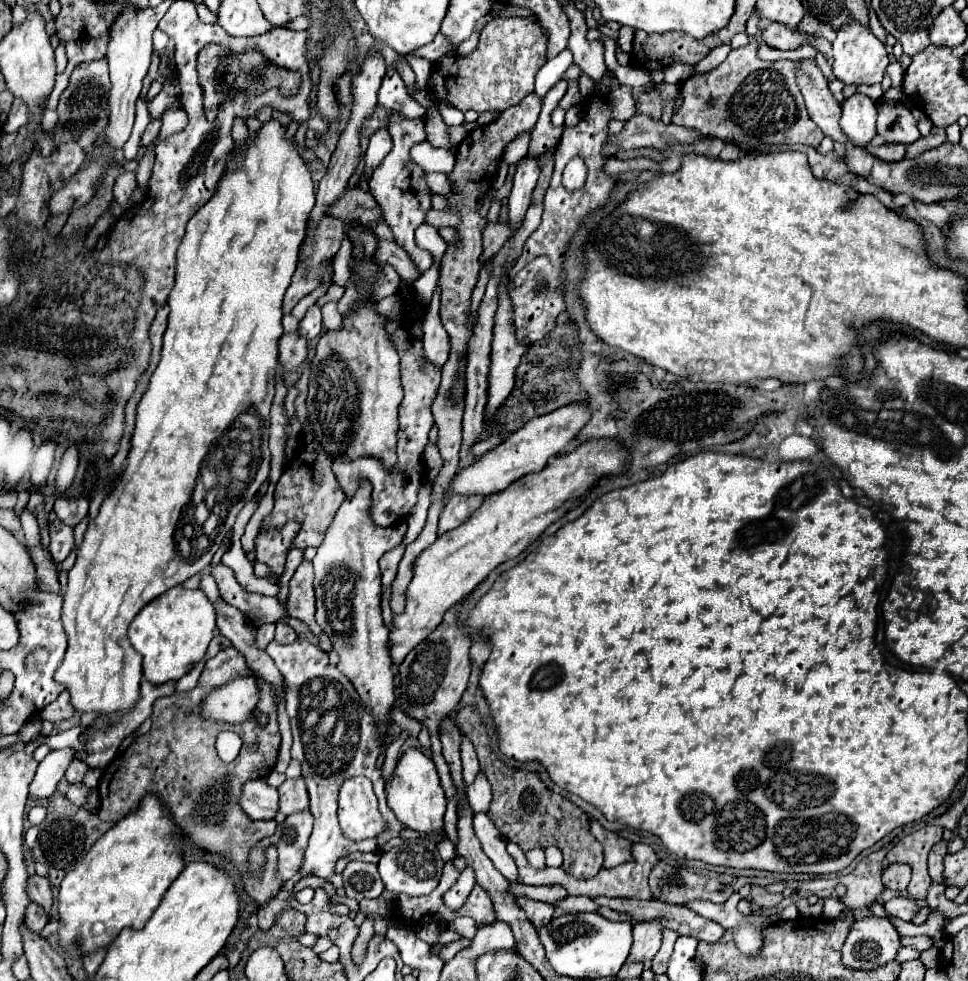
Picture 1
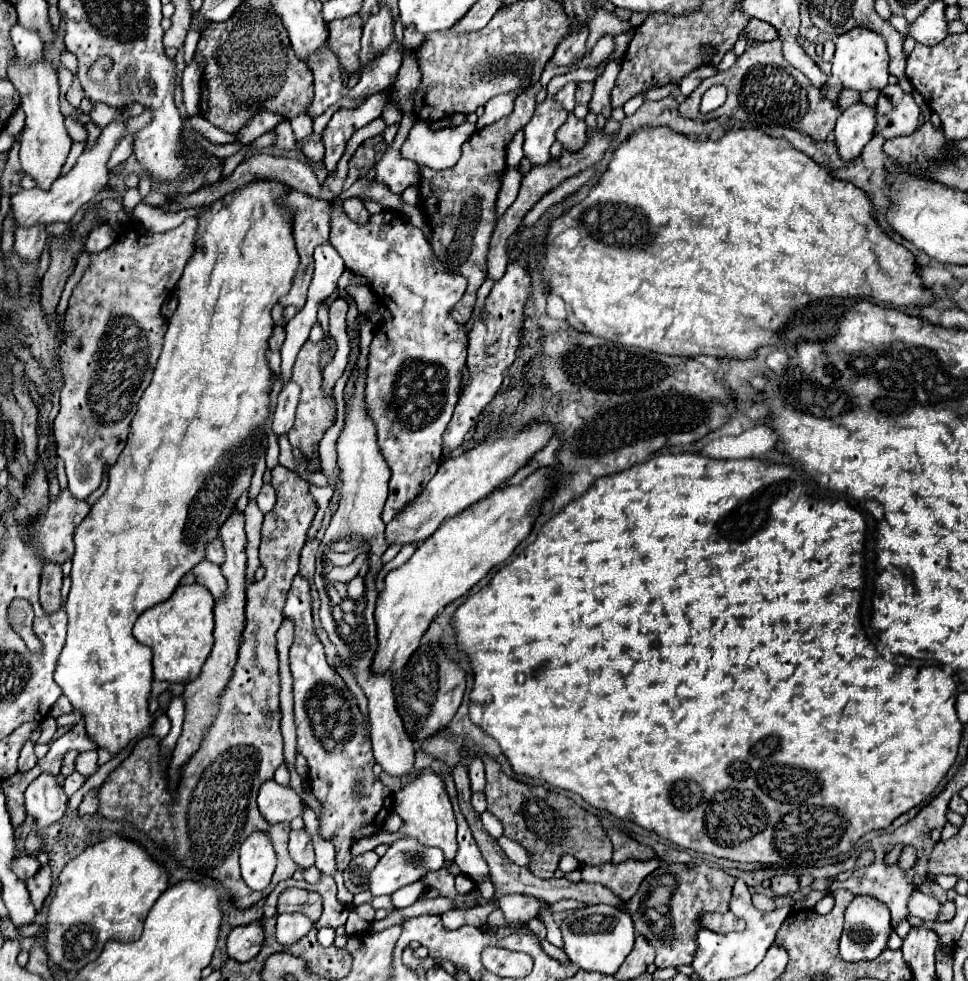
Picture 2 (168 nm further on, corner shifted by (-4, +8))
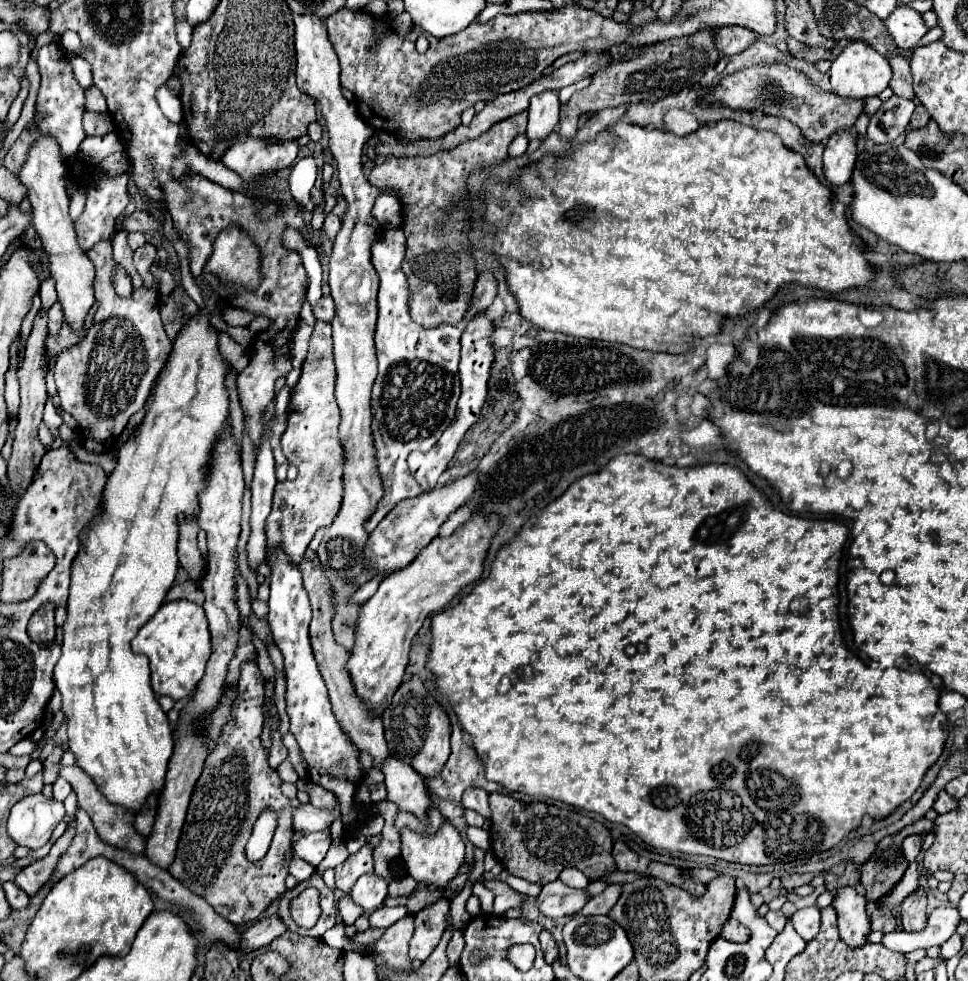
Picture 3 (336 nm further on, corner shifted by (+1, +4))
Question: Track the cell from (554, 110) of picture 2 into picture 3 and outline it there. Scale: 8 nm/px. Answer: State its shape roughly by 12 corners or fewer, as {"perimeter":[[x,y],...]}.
{"perimeter":[[557,92],[529,102],[529,140],[545,140],[559,126]]}

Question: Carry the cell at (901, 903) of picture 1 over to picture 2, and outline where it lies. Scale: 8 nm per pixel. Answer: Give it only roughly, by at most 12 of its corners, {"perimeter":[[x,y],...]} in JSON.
{"perimeter":[[916,890],[908,902],[912,916],[936,922],[938,898]]}

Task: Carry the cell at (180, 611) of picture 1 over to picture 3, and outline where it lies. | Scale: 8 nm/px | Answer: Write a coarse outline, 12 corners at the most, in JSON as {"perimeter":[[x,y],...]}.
{"perimeter":[[165,602],[137,632],[157,696],[187,698],[205,672],[205,612]]}

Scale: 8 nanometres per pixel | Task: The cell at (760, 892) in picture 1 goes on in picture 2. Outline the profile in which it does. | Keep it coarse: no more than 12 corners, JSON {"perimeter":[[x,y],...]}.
{"perimeter":[[782,874],[772,878],[770,890],[776,896],[792,894],[800,888],[798,876]]}

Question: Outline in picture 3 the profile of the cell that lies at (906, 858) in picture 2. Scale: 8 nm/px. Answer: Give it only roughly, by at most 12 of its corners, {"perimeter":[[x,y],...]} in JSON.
{"perimeter":[[911,834],[903,840],[903,854],[913,862],[921,852],[921,838]]}

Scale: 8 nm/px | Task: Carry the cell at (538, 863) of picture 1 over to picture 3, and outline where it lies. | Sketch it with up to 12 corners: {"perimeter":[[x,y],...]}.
{"perimeter":[[557,879],[535,906],[547,918],[577,914],[589,898]]}

